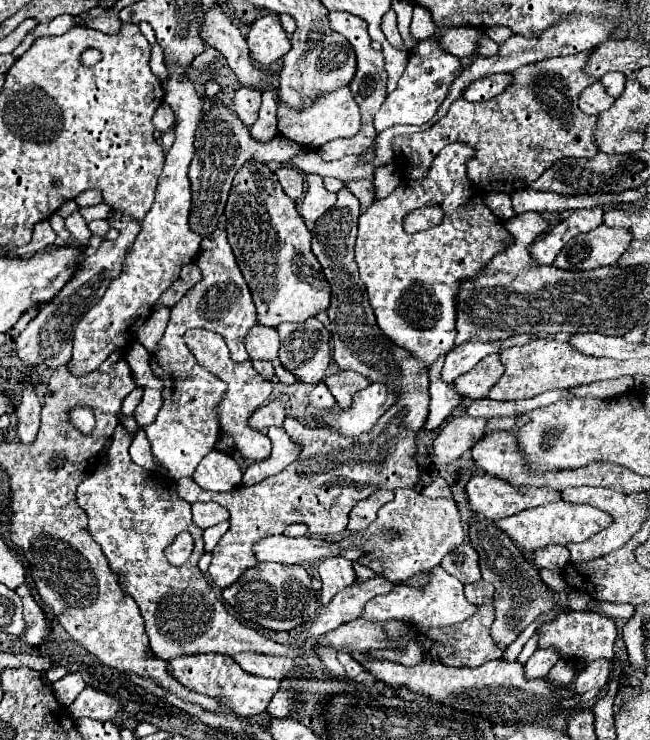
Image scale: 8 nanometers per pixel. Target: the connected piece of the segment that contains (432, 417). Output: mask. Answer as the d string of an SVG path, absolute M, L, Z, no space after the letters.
M447 352L441 354L441 358L437 358L437 362L433 362L433 366L429 366L429 380L431 380L429 396L431 396L431 402L429 402L429 416L427 416L423 430L439 428L443 424L443 420L465 400L455 392L455 388L451 384L439 380L439 372L443 368L445 356L447 356Z

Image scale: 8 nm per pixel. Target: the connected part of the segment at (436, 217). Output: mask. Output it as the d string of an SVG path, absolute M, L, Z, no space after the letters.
M423 206L423 208L409 212L405 216L403 226L405 226L405 232L413 234L417 230L429 230L433 226L439 226L443 216L445 216L445 212L439 206Z

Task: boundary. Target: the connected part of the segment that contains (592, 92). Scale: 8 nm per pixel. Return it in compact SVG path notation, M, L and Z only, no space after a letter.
M595 82L591 86L587 86L581 94L579 94L579 108L585 114L601 114L605 110L609 110L613 106L613 98L605 92L601 82Z

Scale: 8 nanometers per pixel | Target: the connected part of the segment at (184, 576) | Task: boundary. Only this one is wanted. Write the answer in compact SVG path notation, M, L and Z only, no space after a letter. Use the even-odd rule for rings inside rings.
M117 426L107 450L109 464L99 466L79 484L77 504L89 516L89 532L107 556L111 570L117 572L125 592L139 604L155 656L161 660L205 652L221 652L227 656L239 652L301 656L301 650L277 644L227 614L223 602L197 568L197 560L203 554L203 530L191 520L191 504L179 498L177 484L171 478L149 474L149 470L137 466L129 458L129 446L131 436L123 426ZM181 532L193 536L195 548L183 566L171 566L163 550Z

